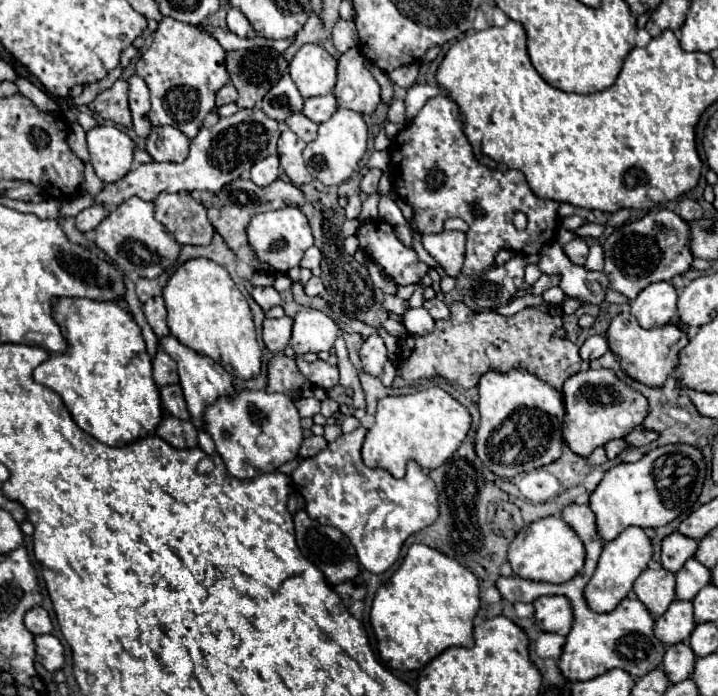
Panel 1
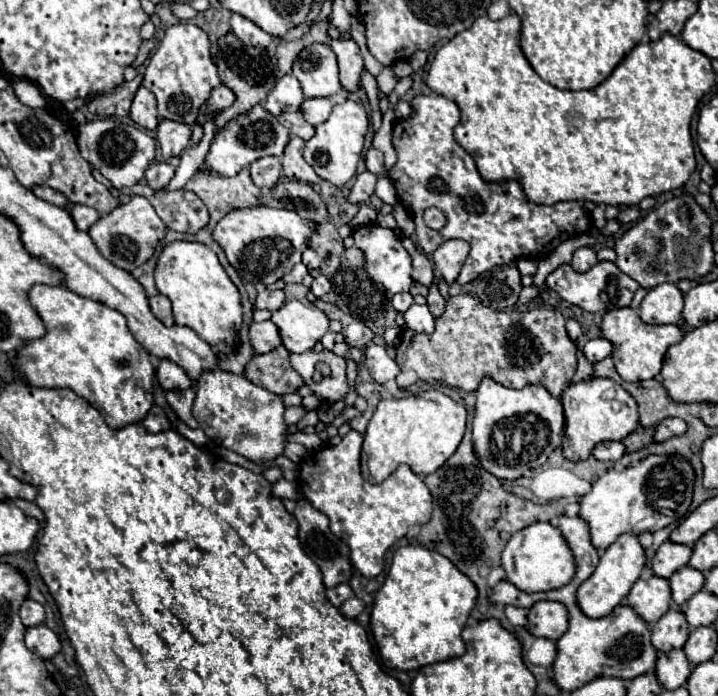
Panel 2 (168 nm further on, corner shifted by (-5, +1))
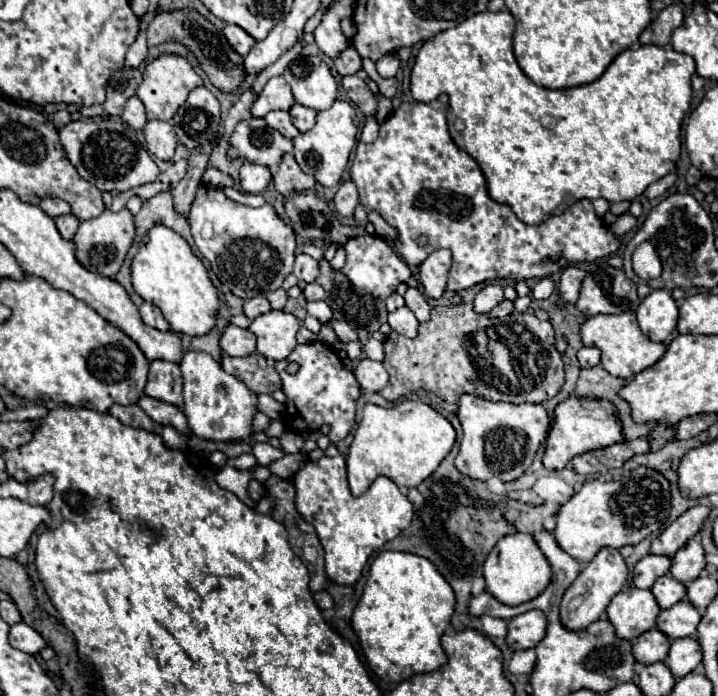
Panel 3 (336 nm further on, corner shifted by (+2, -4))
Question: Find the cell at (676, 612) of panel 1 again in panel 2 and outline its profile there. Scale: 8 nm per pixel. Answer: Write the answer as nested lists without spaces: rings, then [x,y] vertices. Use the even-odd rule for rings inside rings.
[[[671,608],[659,618],[655,628],[651,626],[651,640],[659,652],[669,652],[673,648],[683,648],[689,638],[689,626],[681,610]]]

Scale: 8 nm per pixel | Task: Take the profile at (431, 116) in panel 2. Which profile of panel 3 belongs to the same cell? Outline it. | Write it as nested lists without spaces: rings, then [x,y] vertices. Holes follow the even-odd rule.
[[[440,101],[430,103],[402,103],[394,109],[384,123],[380,123],[378,139],[372,143],[358,143],[356,157],[350,167],[350,179],[356,183],[360,193],[360,205],[364,211],[378,211],[394,229],[398,229],[396,253],[408,265],[420,265],[428,253],[436,249],[452,251],[452,275],[448,277],[448,291],[462,291],[472,285],[490,279],[542,279],[552,277],[560,269],[574,263],[588,263],[600,257],[612,255],[620,247],[620,237],[616,237],[606,223],[596,215],[590,199],[580,199],[572,203],[562,215],[554,215],[542,225],[524,225],[508,205],[496,203],[488,195],[484,183],[484,173],[478,163],[456,143],[448,133],[448,111]],[[424,235],[428,245],[418,245],[418,237]],[[556,257],[556,263],[544,263],[544,259]]]

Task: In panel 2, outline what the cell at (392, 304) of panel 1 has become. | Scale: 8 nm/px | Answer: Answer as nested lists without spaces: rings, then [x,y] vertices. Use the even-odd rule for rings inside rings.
[[[395,294],[393,296],[393,308],[397,312],[405,312],[411,304],[413,304],[413,296],[411,294]]]

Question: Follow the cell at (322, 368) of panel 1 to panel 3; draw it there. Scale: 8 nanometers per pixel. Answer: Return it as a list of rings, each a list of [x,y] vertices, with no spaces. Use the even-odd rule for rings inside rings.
[[[306,343],[306,345],[296,345],[296,349],[282,361],[274,363],[274,369],[278,371],[280,379],[282,379],[282,391],[286,395],[284,401],[284,415],[282,421],[290,431],[302,433],[302,431],[312,431],[312,429],[320,429],[322,425],[330,425],[330,433],[328,439],[332,443],[344,439],[356,419],[356,401],[360,397],[360,387],[352,375],[352,371],[348,371],[338,353],[320,343]],[[294,361],[298,363],[298,371],[294,375],[286,373],[286,365]]]

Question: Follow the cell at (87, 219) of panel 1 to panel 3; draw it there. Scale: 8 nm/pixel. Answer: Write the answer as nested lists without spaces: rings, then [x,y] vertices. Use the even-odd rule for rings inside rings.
[[[62,215],[62,217],[56,217],[54,223],[64,239],[72,239],[72,235],[76,233],[76,227],[80,225],[80,219],[76,219],[74,215]]]

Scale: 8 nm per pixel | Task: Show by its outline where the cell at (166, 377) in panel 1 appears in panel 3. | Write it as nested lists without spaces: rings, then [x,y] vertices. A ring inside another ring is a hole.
[[[164,359],[150,361],[148,383],[144,387],[144,393],[152,399],[158,399],[158,401],[164,401],[164,403],[170,403],[182,409],[184,401],[182,401],[178,363],[164,361]]]

